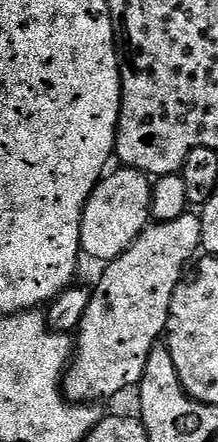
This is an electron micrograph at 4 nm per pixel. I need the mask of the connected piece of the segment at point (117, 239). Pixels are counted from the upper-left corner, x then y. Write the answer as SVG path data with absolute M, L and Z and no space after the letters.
M123 167L114 169L101 180L90 195L90 199L84 205L84 214L80 224L81 252L87 258L90 256L100 261L99 263L107 263L117 258L118 255L124 254L148 228L152 216L153 182L150 180L149 174L140 173L137 169L125 169Z

